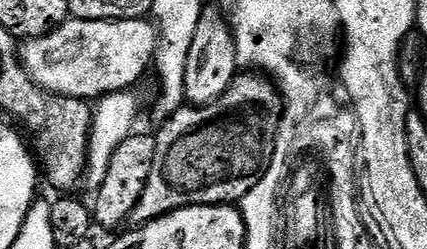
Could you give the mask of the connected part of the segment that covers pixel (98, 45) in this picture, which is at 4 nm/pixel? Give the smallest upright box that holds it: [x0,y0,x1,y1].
[18,17,157,100]

